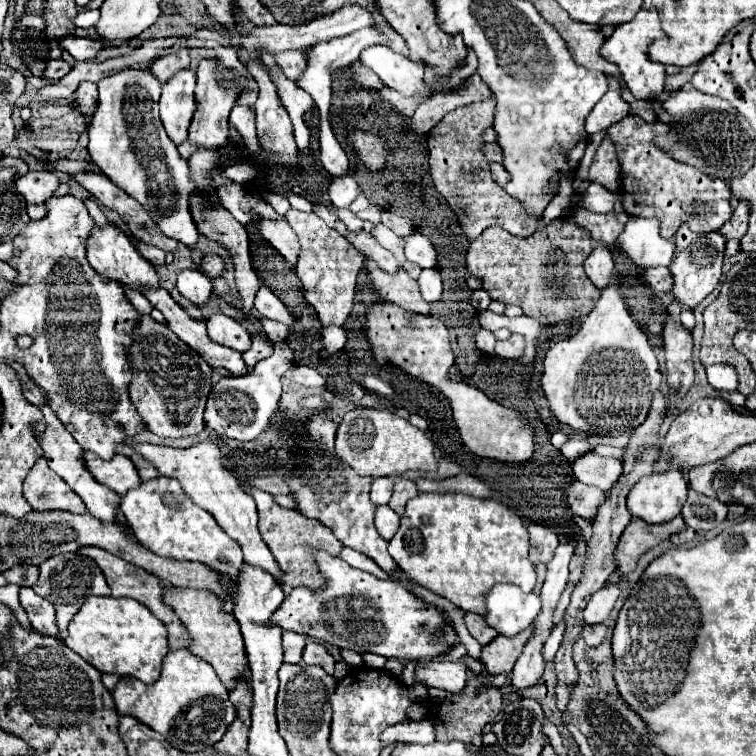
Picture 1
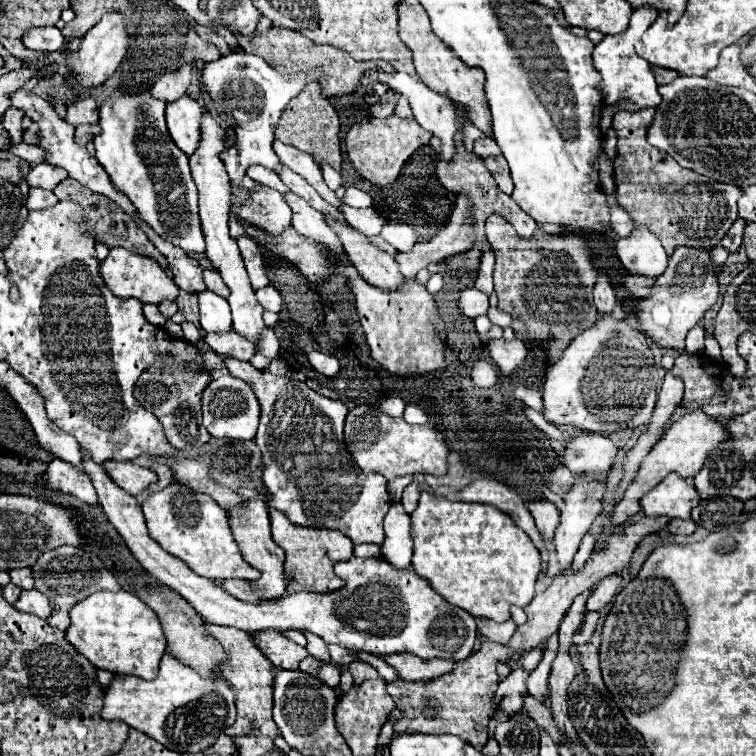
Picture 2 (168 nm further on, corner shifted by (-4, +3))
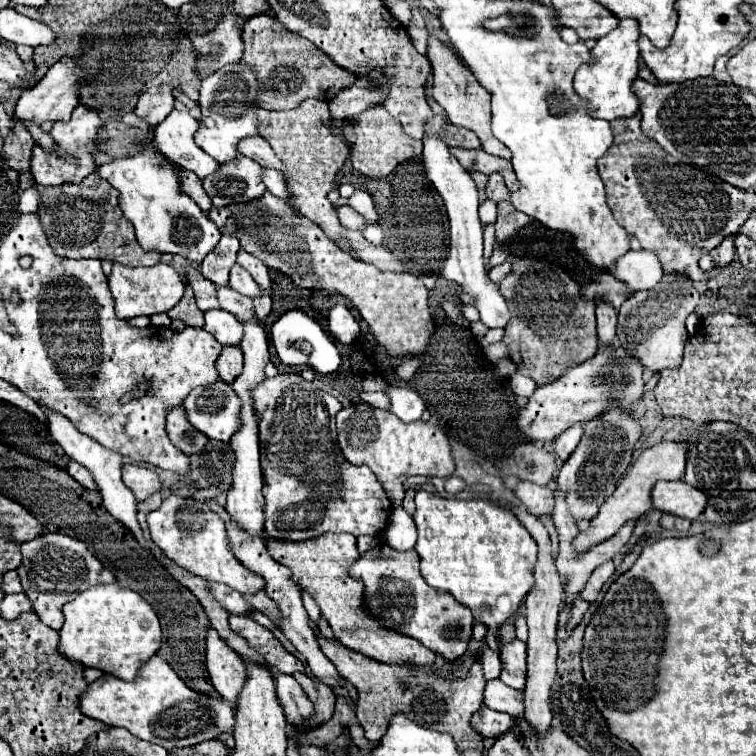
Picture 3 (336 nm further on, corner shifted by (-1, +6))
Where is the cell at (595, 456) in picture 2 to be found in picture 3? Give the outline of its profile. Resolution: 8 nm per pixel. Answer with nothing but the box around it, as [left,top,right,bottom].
[552,424,584,462]

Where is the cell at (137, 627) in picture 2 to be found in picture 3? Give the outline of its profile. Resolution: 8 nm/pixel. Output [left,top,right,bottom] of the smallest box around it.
[60,584,162,680]

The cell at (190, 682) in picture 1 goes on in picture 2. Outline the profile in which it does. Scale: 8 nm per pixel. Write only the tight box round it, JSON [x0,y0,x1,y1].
[101,653,235,753]

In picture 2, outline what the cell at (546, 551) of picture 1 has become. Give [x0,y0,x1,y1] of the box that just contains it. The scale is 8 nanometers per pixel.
[527,497,559,541]

